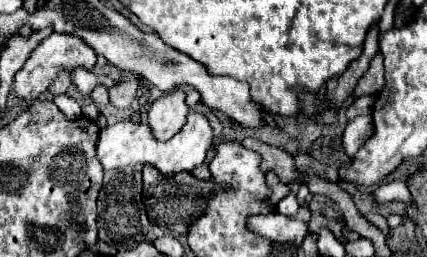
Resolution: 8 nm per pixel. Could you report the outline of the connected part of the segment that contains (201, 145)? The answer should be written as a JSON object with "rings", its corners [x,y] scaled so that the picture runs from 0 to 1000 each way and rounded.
{"rings":[[[445,428],[440,475],[426,490],[426,506],[393,553],[375,553],[356,529],[356,506],[347,482],[333,475],[276,475],[267,490],[253,490],[234,514],[230,537],[230,615],[244,646],[244,661],[258,654],[290,654],[290,646],[319,646],[319,638],[356,638],[375,669],[407,677],[407,669],[445,669],[459,646],[468,646],[482,615],[482,584],[496,560],[496,490],[487,459],[459,428]]]}

